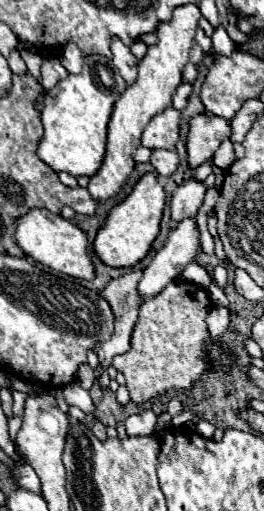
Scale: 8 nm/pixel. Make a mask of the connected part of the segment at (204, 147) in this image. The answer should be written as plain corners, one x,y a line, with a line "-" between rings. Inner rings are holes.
199,114
191,118
189,136
187,136
187,154
189,166
197,168
213,158
219,144
231,136
229,120
211,114

